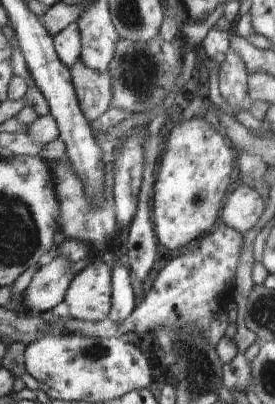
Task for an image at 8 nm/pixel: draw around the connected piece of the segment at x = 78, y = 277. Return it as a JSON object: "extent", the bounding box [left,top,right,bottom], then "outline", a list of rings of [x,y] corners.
{"extent":[63,261,111,323],"outline":[[[95,261],[73,277],[63,299],[73,318],[96,323],[109,317],[111,270],[104,262]]]}

